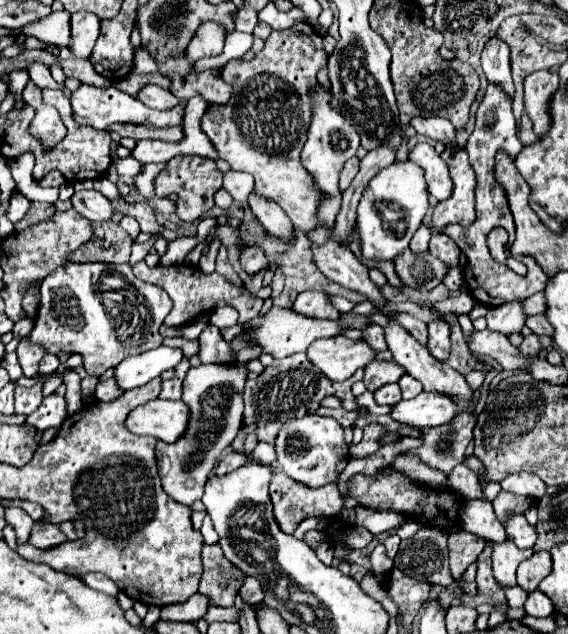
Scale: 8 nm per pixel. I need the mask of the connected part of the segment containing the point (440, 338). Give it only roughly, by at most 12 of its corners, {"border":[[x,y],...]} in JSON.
{"border":[[428,324],[428,348],[434,358],[450,354],[450,324]]}

